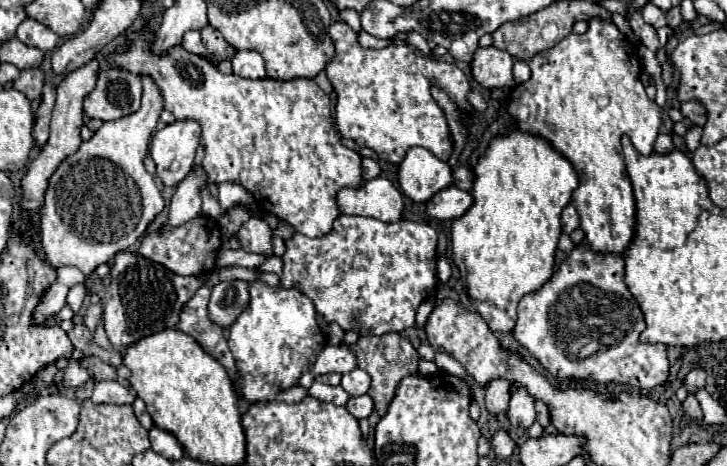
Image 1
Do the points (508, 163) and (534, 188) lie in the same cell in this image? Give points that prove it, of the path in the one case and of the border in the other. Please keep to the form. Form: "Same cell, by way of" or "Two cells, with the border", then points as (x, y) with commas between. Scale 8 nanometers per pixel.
Same cell, by way of (513, 166)

